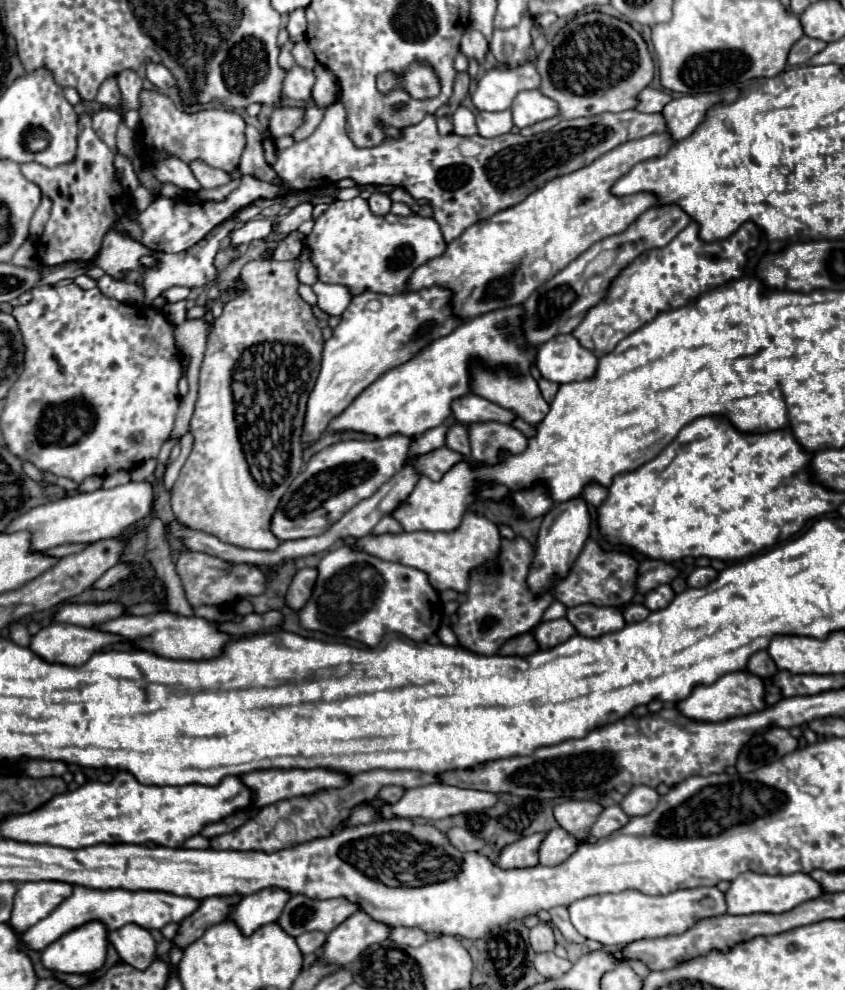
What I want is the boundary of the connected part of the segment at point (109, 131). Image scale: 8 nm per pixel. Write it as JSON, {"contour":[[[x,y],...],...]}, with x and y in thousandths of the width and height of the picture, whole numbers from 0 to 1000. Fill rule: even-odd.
{"contour":[[[121,109],[118,113],[114,113],[109,117],[109,123],[111,123],[114,135],[133,152],[137,152],[137,131],[140,131],[140,125],[142,125],[142,115],[137,111],[133,111],[133,109]]]}

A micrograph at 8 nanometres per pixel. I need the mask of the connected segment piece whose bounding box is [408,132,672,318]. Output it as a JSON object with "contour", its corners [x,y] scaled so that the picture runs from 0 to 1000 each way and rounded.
{"contour":[[[786,133],[746,141],[746,145],[717,154],[698,168],[651,182],[613,208],[559,226],[530,246],[521,261],[509,263],[488,277],[483,293],[499,293],[499,289],[509,291],[516,287],[533,291],[537,295],[537,317],[544,321],[563,321],[589,311],[618,307],[639,289],[627,275],[632,263],[646,261],[653,267],[653,277],[658,277],[708,242],[738,234],[760,214],[776,206],[772,196],[729,200],[722,196],[722,188],[746,174],[750,166],[788,156],[793,145],[795,141]]]}

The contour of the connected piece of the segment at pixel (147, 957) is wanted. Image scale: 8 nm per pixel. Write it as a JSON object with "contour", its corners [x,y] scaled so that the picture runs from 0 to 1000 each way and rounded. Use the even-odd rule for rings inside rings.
{"contour":[[[151,933],[137,941],[130,941],[128,947],[137,962],[142,964],[144,972],[163,980],[173,980],[182,972],[185,952],[180,949],[175,939],[163,937],[161,933]]]}

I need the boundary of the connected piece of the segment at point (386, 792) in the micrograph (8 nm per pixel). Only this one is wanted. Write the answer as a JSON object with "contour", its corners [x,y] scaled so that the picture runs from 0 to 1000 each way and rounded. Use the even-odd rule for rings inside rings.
{"contour":[[[457,794],[447,802],[447,806],[454,808],[454,810],[469,810],[469,808],[473,808],[473,804],[476,804],[476,798],[469,796],[469,794]]]}

